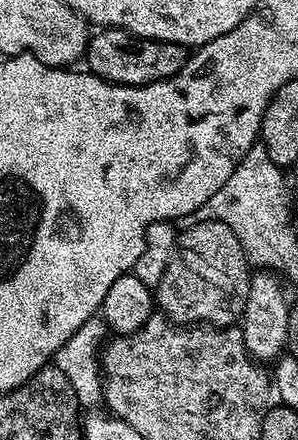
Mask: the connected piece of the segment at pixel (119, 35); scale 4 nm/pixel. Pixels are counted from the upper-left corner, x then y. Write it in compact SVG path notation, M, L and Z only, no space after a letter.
M103 27L90 38L85 54L86 68L95 76L113 85L148 85L172 77L187 62L189 53L184 46L168 41L154 41L148 37L136 37L125 29Z

